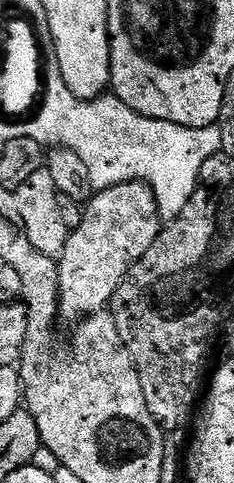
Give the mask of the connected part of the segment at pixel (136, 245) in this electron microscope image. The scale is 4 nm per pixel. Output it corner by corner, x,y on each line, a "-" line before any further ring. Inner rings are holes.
123,182
97,190
83,209
82,224
69,233
66,248
58,255
60,314
75,320
99,314
111,303
118,284
150,252
162,229
156,197
144,182

